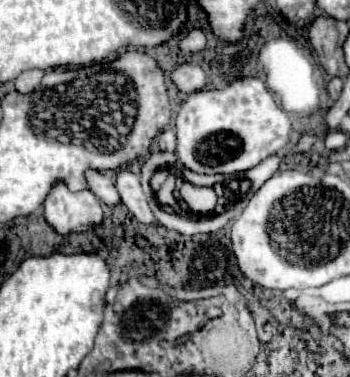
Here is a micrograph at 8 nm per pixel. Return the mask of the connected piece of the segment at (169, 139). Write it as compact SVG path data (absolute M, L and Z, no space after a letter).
M167 128L161 136L159 136L159 148L163 152L175 152L175 132L171 128Z

